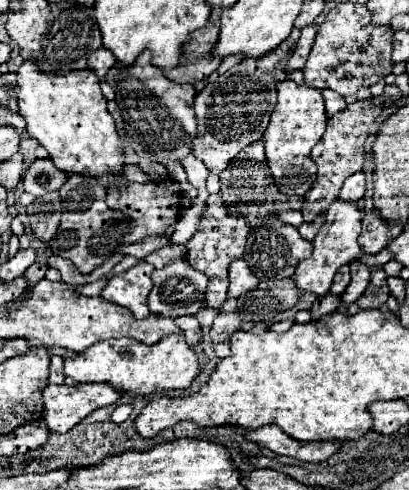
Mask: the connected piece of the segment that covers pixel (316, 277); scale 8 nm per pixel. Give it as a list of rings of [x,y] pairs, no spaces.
[[[336,199],[328,211],[326,211],[326,221],[324,221],[324,229],[316,235],[316,239],[312,241],[314,245],[314,253],[300,261],[298,267],[296,267],[296,273],[294,273],[294,281],[296,281],[296,287],[302,289],[302,291],[308,291],[308,293],[314,293],[318,297],[326,295],[332,287],[332,281],[334,281],[334,273],[358,259],[362,255],[362,249],[358,245],[358,235],[360,235],[360,221],[362,221],[362,211],[358,209],[356,203],[348,203],[348,201],[342,201],[342,199]]]

